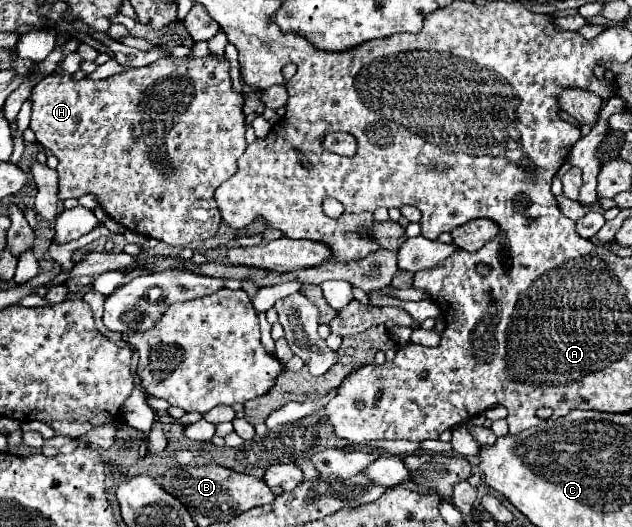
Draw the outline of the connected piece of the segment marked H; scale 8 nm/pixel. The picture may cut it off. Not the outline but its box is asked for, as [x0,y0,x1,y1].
[30,56,246,246]

